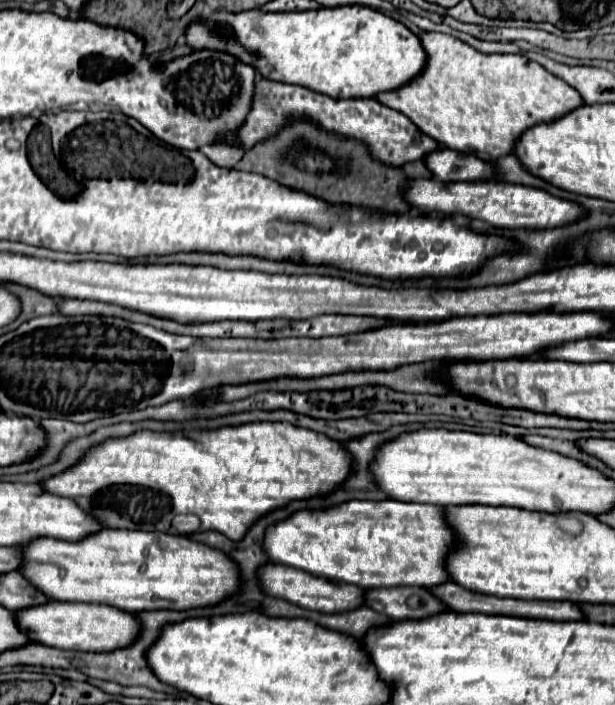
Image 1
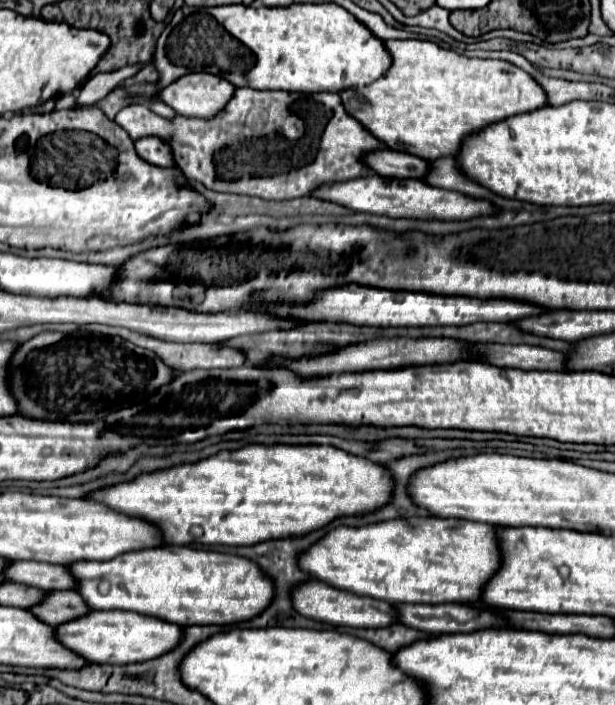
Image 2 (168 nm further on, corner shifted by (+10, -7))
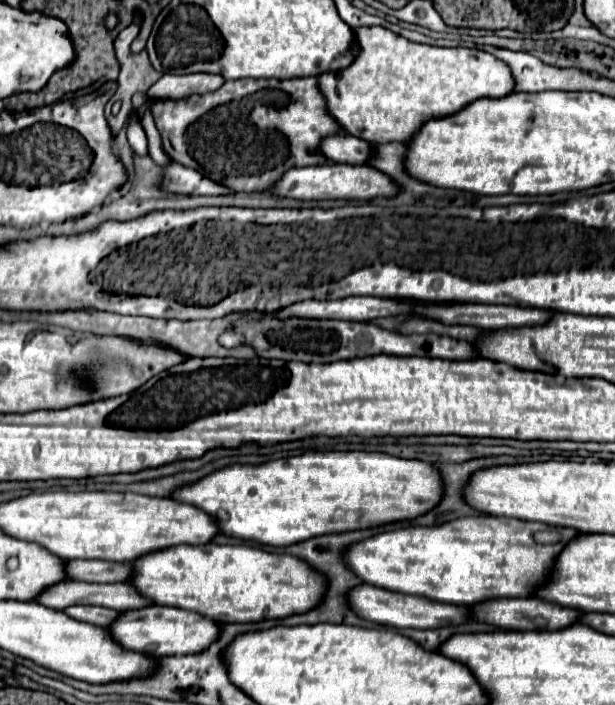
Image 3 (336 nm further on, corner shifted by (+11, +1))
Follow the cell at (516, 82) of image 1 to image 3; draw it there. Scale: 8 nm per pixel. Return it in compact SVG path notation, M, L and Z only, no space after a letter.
M382 26L356 28L354 32L360 44L360 56L356 58L356 64L352 64L352 68L346 68L344 72L338 72L338 76L336 72L320 76L318 84L320 88L324 88L330 114L338 120L338 124L342 124L348 134L362 138L370 144L406 144L428 120L452 116L480 98L504 98L514 92L516 82L510 66L500 58L492 56L490 52L478 48L438 48L428 44L416 44Z

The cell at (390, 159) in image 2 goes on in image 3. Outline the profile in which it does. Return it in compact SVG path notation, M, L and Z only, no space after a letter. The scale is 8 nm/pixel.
M350 134L330 136L322 144L322 152L328 160L342 164L366 164L368 158L372 156L370 144Z

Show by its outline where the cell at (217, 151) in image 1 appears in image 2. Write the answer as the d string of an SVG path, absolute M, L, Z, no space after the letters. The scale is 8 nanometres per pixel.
M237 88L227 106L213 118L187 118L175 116L171 120L153 114L147 106L127 106L117 116L115 122L129 132L131 140L141 136L157 136L171 146L175 166L185 172L187 178L201 182L205 188L215 192L231 192L241 196L257 196L263 200L291 200L307 196L313 188L327 182L343 182L369 172L361 162L361 156L383 148L383 144L369 136L369 132L351 118L339 94L317 92L317 96L301 96L301 92L273 92L273 90L253 90Z

